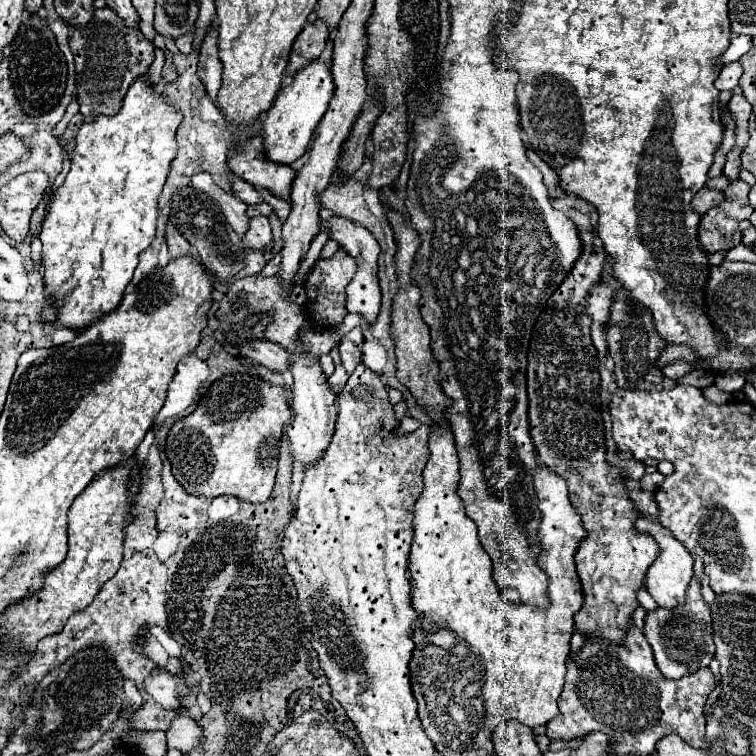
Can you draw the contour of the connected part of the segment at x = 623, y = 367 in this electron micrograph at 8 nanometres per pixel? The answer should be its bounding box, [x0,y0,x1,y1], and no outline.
[607,288,677,390]

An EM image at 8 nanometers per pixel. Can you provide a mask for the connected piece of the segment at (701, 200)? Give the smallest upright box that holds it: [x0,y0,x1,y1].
[693,188,723,214]

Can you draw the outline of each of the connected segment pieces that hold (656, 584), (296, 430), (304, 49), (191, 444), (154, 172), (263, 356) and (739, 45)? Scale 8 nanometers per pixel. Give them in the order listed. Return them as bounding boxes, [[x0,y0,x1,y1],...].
[[635,516,693,608],[285,356,337,470],[287,20,329,76],[165,374,291,502],[39,76,181,330],[241,340,289,372],[719,36,751,68]]

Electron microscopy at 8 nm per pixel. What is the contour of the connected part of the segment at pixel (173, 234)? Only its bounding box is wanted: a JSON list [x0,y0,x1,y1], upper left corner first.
[165,224,191,258]

